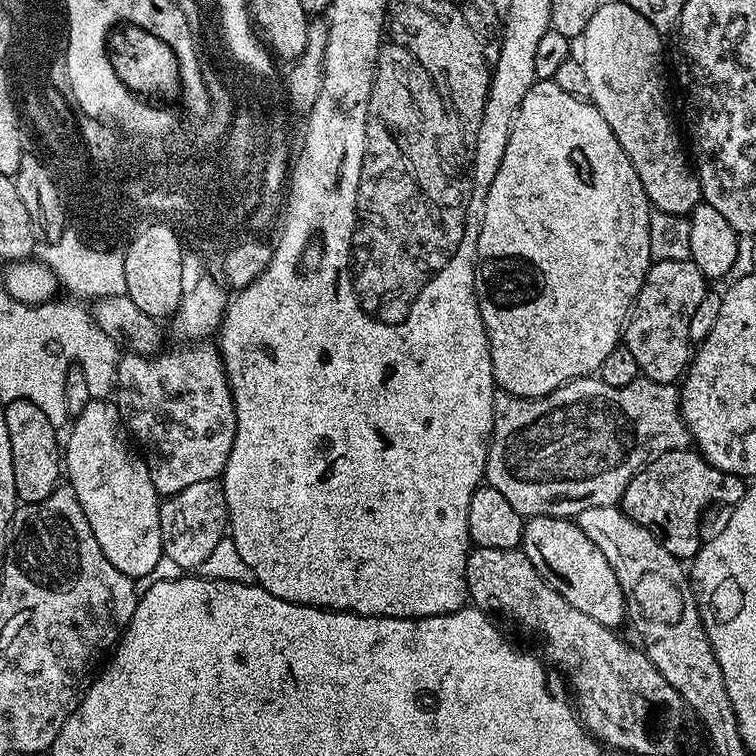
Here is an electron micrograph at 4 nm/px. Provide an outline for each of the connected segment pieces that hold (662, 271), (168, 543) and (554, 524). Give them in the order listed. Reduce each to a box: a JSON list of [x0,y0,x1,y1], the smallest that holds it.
[[622,258,706,384],[160,479,228,570],[522,516,626,629]]

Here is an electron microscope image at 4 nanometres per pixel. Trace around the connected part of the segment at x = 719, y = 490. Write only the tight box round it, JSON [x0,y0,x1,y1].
[618,448,745,558]

